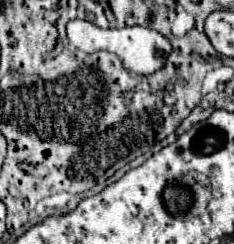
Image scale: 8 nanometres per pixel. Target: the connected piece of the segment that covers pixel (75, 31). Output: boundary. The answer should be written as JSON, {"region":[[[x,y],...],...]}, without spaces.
{"region":[[[71,20],[67,24],[67,36],[71,40],[71,46],[83,54],[91,54],[97,50],[107,50],[117,54],[123,60],[123,66],[133,72],[133,74],[153,74],[155,70],[159,70],[169,52],[171,52],[171,44],[165,36],[161,36],[159,32],[145,28],[145,26],[131,26],[131,28],[119,28],[119,30],[101,30],[95,24],[87,22],[87,20]]]}

